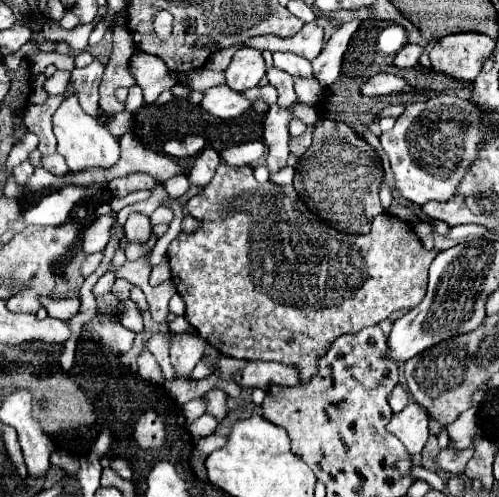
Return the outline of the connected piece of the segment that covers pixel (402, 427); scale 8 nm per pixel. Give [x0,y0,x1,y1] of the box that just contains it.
[386,403,430,455]

